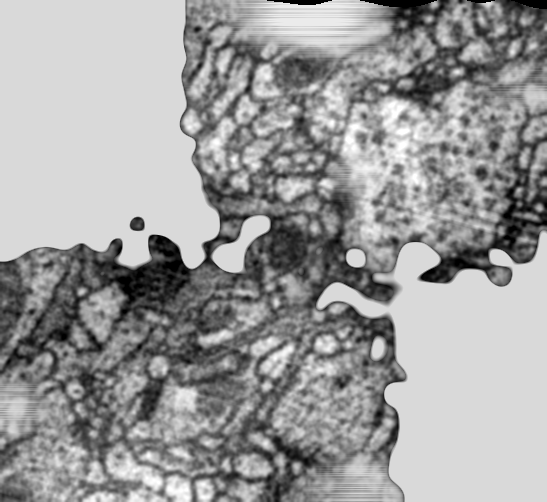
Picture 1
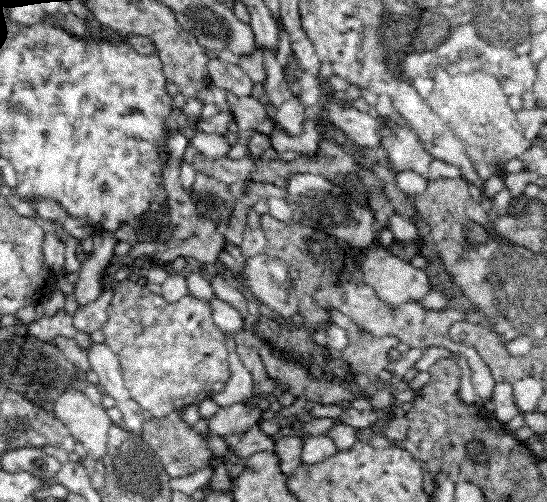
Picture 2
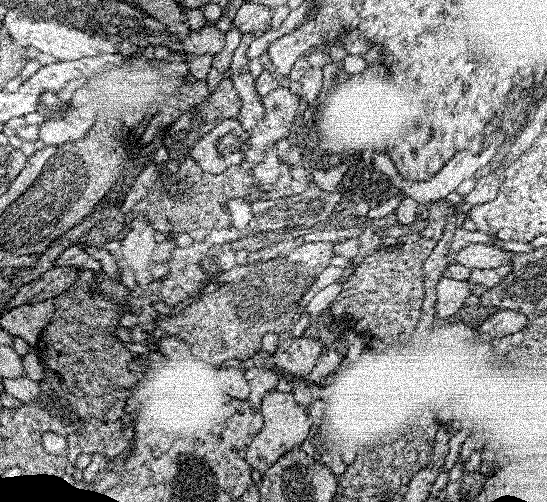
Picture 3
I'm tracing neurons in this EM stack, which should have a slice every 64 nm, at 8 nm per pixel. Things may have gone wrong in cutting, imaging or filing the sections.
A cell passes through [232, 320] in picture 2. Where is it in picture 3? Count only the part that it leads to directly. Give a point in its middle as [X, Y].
[350, 249]

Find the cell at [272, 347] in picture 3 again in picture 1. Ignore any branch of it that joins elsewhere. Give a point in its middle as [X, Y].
[210, 442]

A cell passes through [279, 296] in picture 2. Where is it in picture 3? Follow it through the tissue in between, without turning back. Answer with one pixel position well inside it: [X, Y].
[312, 208]

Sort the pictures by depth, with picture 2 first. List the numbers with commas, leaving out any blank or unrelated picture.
2, 1, 3

